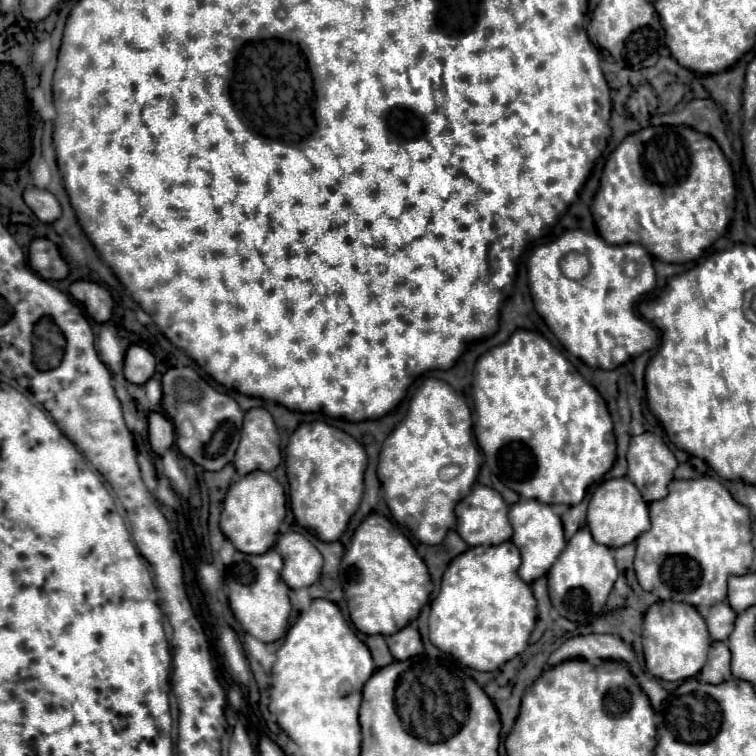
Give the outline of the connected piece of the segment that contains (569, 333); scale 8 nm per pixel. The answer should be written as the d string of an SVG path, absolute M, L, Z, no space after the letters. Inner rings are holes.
M582 229L566 230L554 242L538 246L528 260L530 292L532 292L532 298L536 300L538 314L552 328L552 332L558 336L558 340L564 344L564 348L572 356L580 358L590 368L614 370L616 366L630 360L632 356L644 354L658 344L658 332L636 310L636 304L640 304L640 300L648 292L652 292L654 286L656 286L652 256L640 244L630 244L630 260L640 260L642 262L640 276L636 276L636 278L628 278L620 272L622 260L626 260L626 252L622 250L622 246L610 246L600 236L590 236ZM571 252L582 252L582 254L588 254L588 258L590 258L590 272L580 280L568 280L560 270L560 261Z

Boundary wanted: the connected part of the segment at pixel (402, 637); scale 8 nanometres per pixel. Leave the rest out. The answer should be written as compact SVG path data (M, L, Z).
M408 624L408 626L404 626L404 630L398 630L396 634L388 636L386 642L388 642L390 654L396 660L408 660L408 658L418 656L418 654L424 652L418 628L414 624Z

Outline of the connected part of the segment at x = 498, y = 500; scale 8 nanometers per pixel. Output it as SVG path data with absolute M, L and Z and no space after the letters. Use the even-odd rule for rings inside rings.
M476 484L468 498L464 498L464 502L456 506L456 516L456 532L468 546L494 546L512 538L512 526L508 522L508 504L494 488Z

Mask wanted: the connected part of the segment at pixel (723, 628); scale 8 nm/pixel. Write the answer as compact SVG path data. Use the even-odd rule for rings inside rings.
M720 602L712 606L706 616L706 624L712 640L726 640L734 628L734 620L736 620L736 612L728 606L728 602Z

